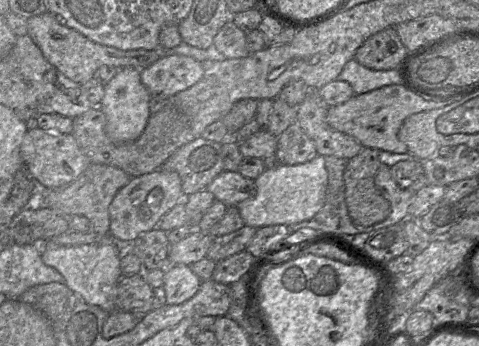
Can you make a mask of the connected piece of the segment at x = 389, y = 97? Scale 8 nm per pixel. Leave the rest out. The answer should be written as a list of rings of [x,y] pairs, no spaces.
[[[400,83],[381,87],[379,89],[354,95],[348,101],[330,106],[327,122],[335,130],[355,138],[362,147],[391,153],[407,153],[407,146],[399,140],[398,132],[404,120],[410,115],[442,108],[457,99],[427,98],[407,90]]]

